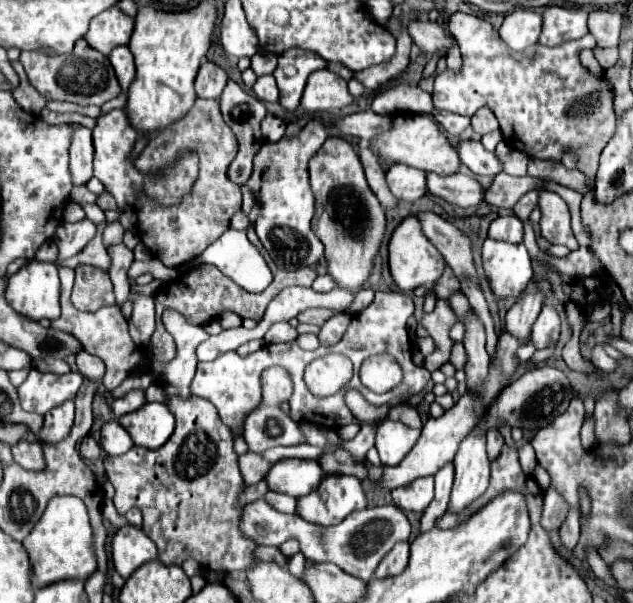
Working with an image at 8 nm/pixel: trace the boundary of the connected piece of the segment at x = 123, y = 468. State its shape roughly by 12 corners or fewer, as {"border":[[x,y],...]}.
{"border":[[202,397],[170,399],[160,449],[104,459],[164,565],[256,563],[238,527],[234,435]]}

